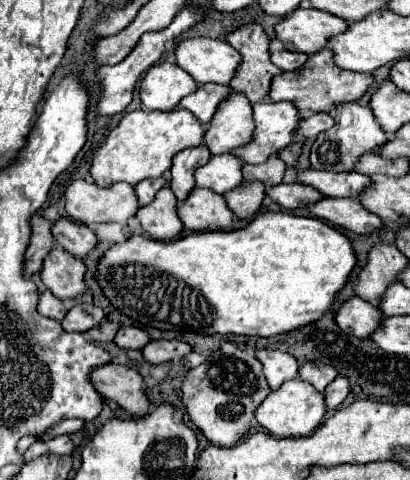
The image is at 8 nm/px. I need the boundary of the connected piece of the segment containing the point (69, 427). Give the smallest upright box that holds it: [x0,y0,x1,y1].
[41,418,85,440]

